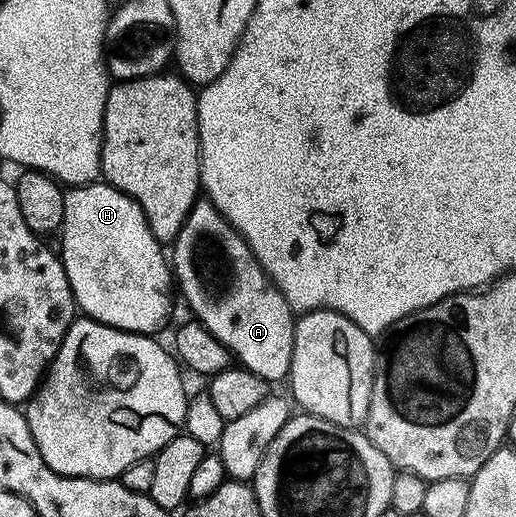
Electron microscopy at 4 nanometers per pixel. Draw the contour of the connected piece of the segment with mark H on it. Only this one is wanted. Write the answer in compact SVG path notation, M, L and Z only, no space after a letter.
M97 180L67 189L63 198L63 224L60 229L60 259L79 311L116 330L155 335L170 314L172 273L163 245L149 228L145 213L132 197L108 182Z

